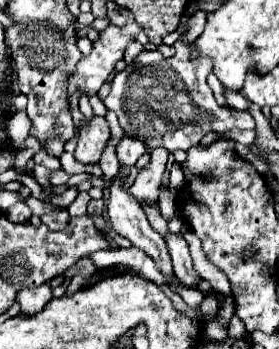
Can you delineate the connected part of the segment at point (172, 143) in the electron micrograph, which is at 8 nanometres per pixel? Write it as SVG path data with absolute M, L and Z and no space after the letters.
M176 41L174 57L166 59L158 49L142 51L134 57L132 65L126 65L124 71L116 73L104 105L118 115L124 135L144 141L148 149L164 147L174 153L198 145L208 131L228 131L234 127L254 129L254 119L248 111L242 113L218 107L204 75L204 69L212 69L212 59L190 59L188 55L190 45Z

